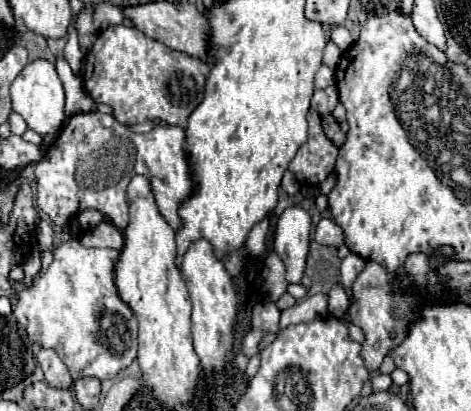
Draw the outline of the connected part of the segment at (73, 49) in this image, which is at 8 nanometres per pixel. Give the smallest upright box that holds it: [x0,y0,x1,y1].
[64,26,84,76]

